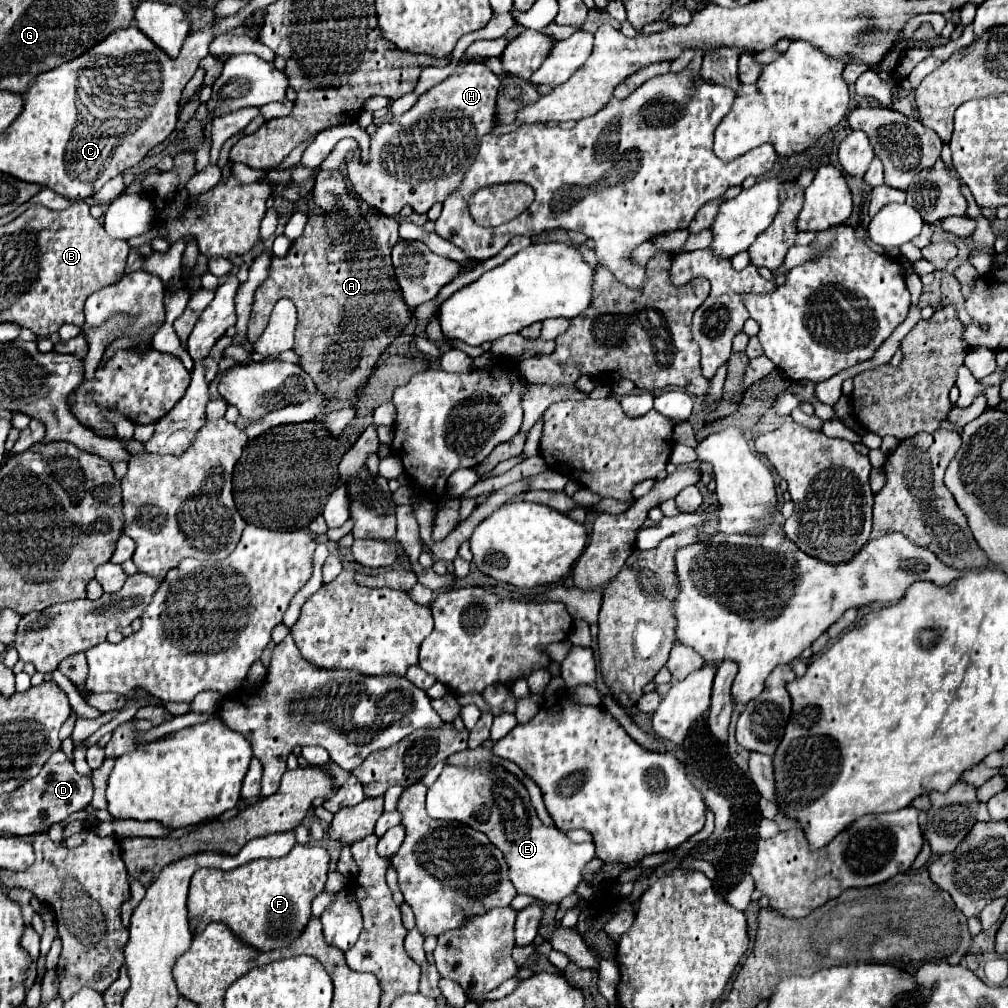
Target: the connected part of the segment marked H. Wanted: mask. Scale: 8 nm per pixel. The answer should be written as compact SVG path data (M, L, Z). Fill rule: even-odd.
M472 59L464 69L454 71L440 85L424 93L408 113L378 125L376 133L370 137L368 165L364 165L360 157L346 163L348 179L352 181L354 191L376 211L394 217L404 239L418 239L436 255L450 257L458 263L468 261L458 247L452 247L452 243L438 237L434 231L428 233L422 225L400 217L400 211L404 205L412 205L414 211L426 213L434 203L442 203L448 193L460 185L474 155L478 153L480 137L492 129L494 103L500 85L501 80L486 67L486 63ZM382 141L386 143L382 145Z

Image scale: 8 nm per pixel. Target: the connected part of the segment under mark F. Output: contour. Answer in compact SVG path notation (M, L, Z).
M296 843L288 855L278 859L256 859L248 865L236 867L232 871L220 871L220 869L198 869L190 883L188 893L188 919L190 919L190 931L194 935L202 933L204 927L212 921L224 921L230 925L230 929L246 939L248 945L270 951L284 947L284 943L294 941L302 929L306 927L310 919L310 903L312 899L324 891L326 873L328 873L328 861L330 855L324 847L312 847L312 845L300 845Z

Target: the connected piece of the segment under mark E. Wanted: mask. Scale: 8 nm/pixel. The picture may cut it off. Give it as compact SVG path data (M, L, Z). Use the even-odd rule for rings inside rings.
M482 763L480 767L456 767L446 765L440 773L440 777L434 781L432 787L428 787L426 795L426 811L434 819L452 819L468 823L470 827L486 833L490 841L504 853L508 867L510 867L510 881L514 883L516 891L522 895L530 895L544 903L556 903L576 891L576 887L582 883L582 871L588 865L588 861L594 859L594 843L572 843L566 839L566 835L554 827L542 825L538 819L526 787L520 783L516 775L506 771L500 765L494 763Z

